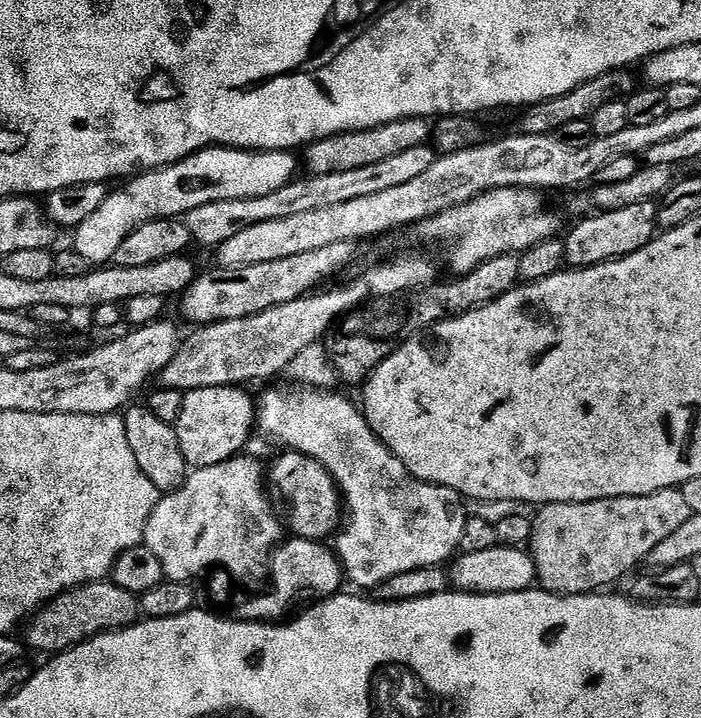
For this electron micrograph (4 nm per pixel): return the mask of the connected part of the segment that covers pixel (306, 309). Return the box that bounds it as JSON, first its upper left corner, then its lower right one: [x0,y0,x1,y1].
[159,254,402,393]

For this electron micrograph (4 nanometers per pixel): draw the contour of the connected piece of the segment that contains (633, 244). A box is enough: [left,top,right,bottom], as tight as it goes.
[563,201,658,269]

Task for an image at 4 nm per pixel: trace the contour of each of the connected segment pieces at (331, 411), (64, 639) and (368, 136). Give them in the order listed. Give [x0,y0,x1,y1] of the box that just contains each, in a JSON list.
[[258,386,469,590],[27,582,141,654],[307,117,433,175]]

